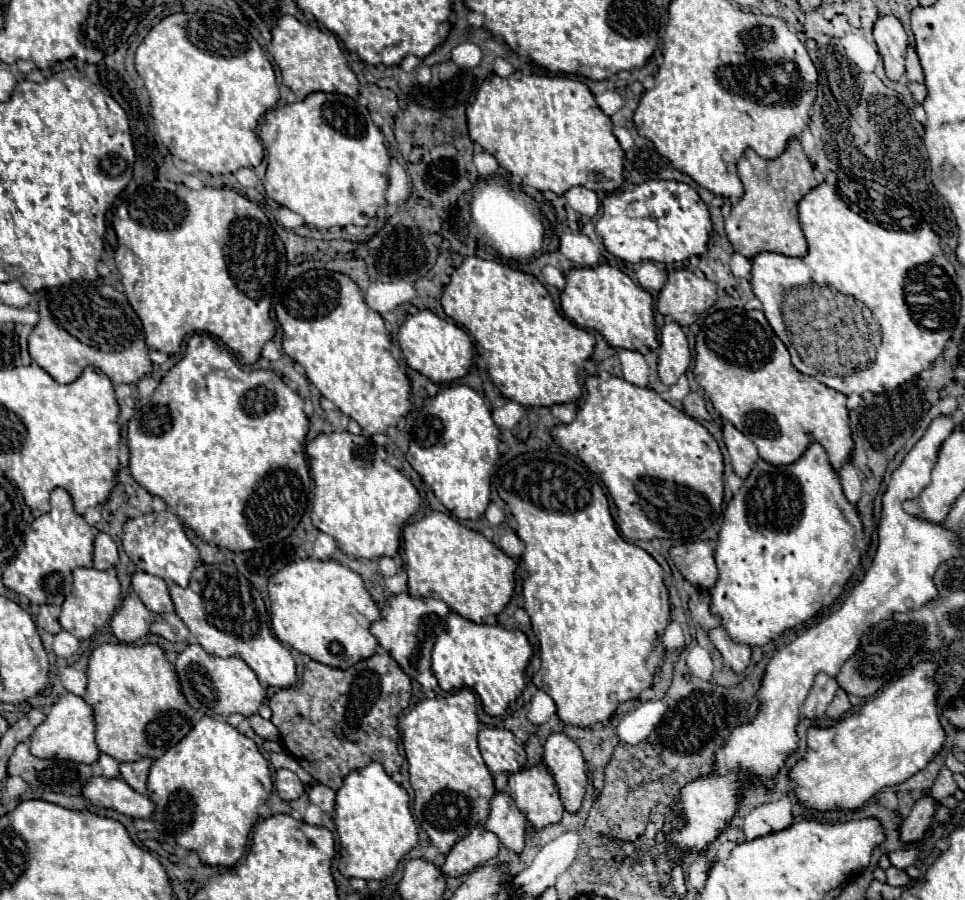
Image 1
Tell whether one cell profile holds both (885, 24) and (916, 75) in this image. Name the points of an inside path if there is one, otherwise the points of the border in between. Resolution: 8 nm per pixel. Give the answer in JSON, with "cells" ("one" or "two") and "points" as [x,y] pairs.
{"cells":"two","points":[[906,81],[905,52],[907,46],[911,42]]}

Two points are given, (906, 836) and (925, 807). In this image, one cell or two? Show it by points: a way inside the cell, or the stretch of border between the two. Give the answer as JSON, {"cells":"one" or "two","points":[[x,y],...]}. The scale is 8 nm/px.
{"cells":"one","points":[[906,828]]}

